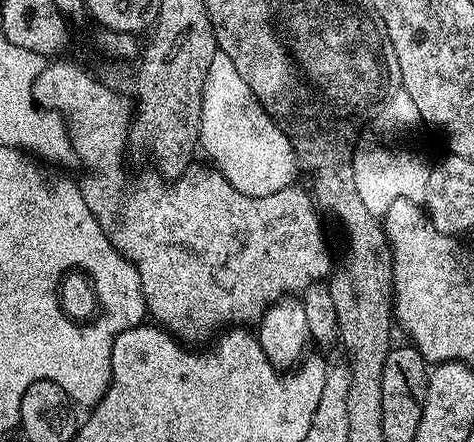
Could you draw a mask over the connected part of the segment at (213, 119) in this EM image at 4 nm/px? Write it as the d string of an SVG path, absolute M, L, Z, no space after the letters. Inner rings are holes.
M216 51L213 66L205 78L201 102L199 148L207 151L212 165L237 190L253 198L275 196L296 183L297 157L291 140L271 119L259 100L249 90L245 78L237 74L237 66L224 52Z

